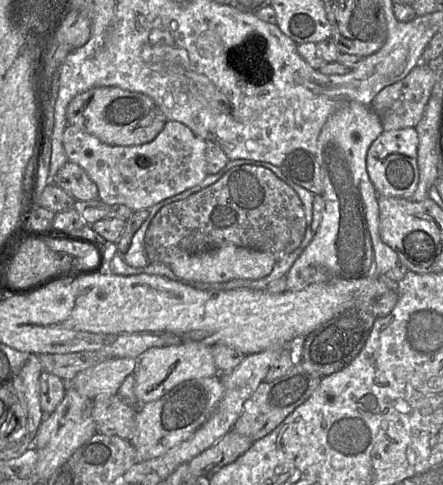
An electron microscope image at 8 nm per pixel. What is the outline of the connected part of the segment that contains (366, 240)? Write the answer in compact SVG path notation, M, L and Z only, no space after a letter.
M345 101L330 115L317 139L317 161L321 168L323 191L322 197L324 199L324 209L322 219L310 243L303 249L299 257L291 266L287 275L286 291L300 291L312 284L329 283L333 280L358 280L362 278L377 278L384 277L385 274L391 270L399 262L396 252L385 244L379 233L379 205L378 193L369 178L366 168L366 157L369 147L372 142L383 132L383 127L378 115L373 111L371 106L364 105L356 101Z

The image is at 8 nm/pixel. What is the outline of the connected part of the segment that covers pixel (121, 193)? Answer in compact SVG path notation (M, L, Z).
M167 121L163 130L149 143L136 146L112 146L95 136L67 125L63 133L63 147L68 161L80 166L96 184L98 198L108 206L125 205L133 212L148 209L202 182L207 173L206 141L178 121Z

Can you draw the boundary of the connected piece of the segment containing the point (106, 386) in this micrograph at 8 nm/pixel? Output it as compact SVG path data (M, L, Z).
M109 358L64 382L83 397L93 400L98 395L117 394L122 382L134 372L135 367L136 360L133 358Z

